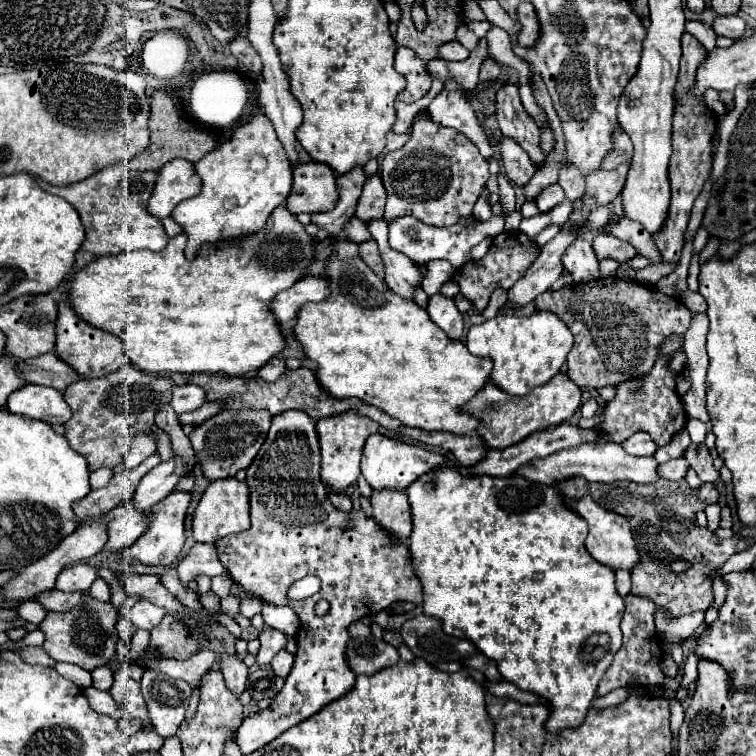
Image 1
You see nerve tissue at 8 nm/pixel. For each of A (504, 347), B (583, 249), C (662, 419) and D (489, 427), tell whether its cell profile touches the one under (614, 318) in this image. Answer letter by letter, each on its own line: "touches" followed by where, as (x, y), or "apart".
A: touches (567, 327)
B: touches (588, 282)
C: touches (653, 362)
D: touches (571, 380)

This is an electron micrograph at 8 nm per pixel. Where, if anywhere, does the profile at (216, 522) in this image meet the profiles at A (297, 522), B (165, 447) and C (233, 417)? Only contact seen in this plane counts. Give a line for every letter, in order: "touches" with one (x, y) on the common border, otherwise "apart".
A: touches (249, 515)
B: apart
C: touches (222, 479)

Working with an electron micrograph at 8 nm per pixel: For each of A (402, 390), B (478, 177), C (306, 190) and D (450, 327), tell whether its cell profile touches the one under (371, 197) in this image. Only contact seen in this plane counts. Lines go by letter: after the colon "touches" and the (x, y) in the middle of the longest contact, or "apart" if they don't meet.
A: touches (359, 197)
B: touches (382, 183)
C: apart
D: apart

